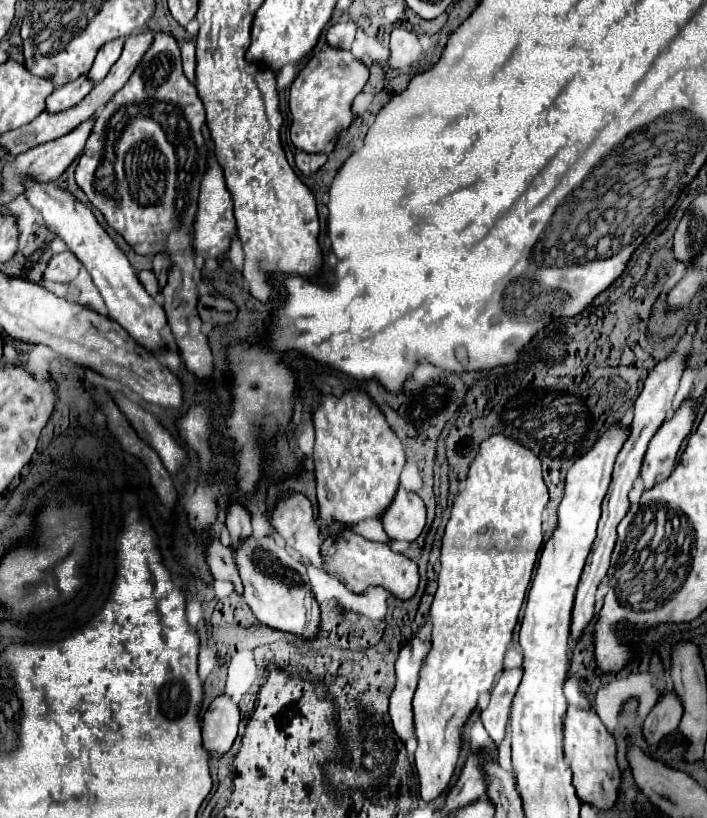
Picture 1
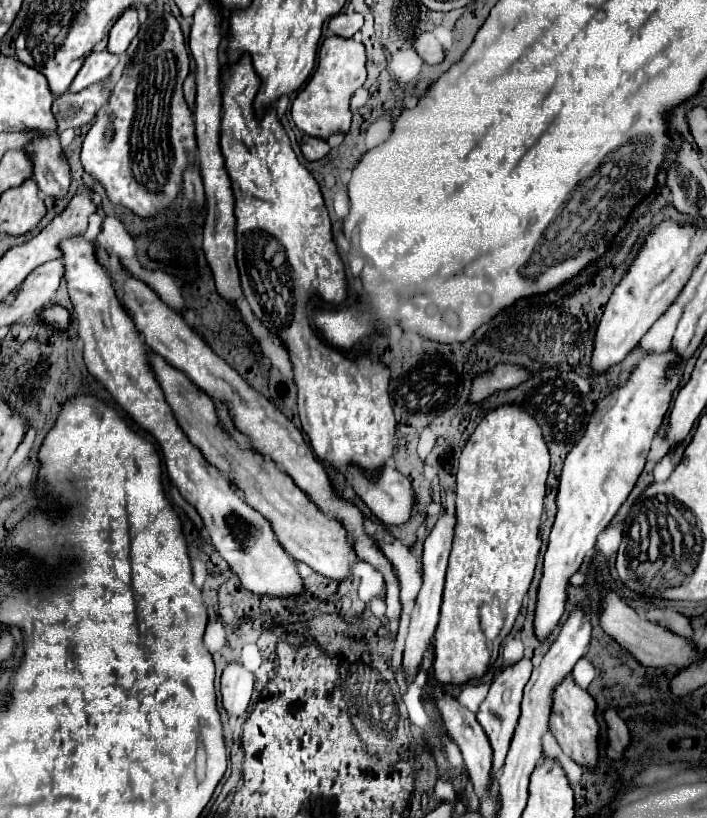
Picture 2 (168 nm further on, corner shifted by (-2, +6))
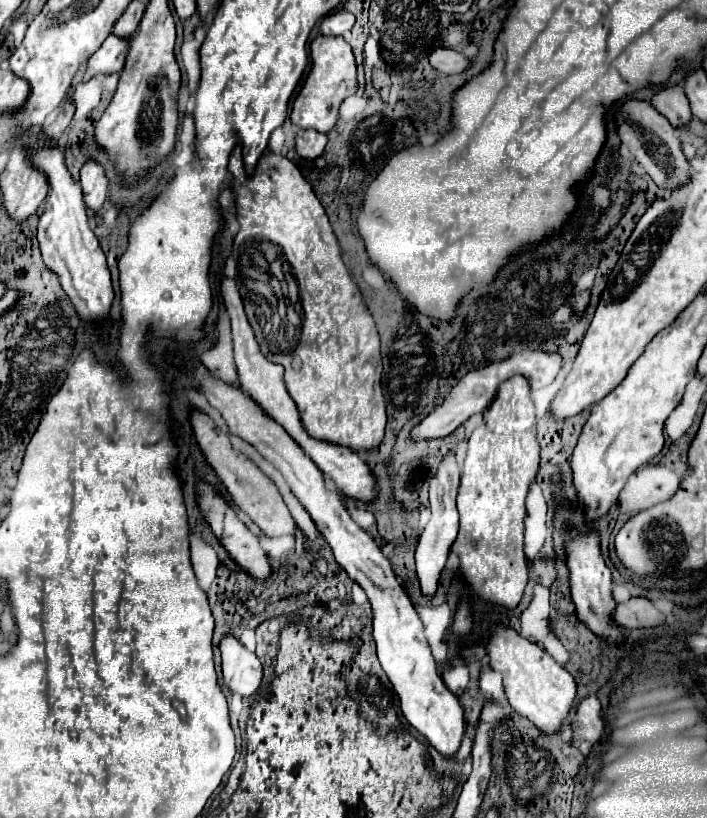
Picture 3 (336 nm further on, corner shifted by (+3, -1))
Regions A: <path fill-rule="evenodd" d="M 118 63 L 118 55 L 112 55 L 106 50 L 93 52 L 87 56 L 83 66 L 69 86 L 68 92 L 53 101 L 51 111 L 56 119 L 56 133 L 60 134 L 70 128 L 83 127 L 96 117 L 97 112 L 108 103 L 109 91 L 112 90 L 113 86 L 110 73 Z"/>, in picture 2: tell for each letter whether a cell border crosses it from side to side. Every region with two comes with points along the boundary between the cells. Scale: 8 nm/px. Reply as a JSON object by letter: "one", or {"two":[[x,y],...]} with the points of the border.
{"A":{"two":[[109,76],[93,82],[77,92],[68,92]]}}

